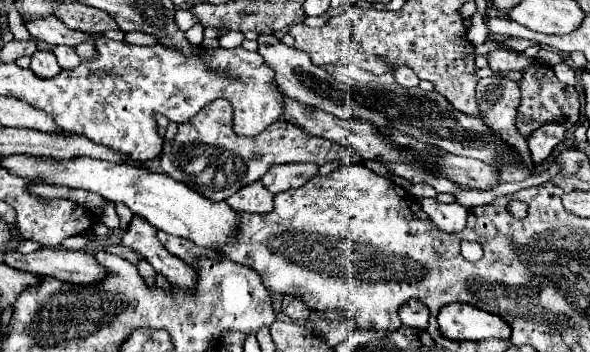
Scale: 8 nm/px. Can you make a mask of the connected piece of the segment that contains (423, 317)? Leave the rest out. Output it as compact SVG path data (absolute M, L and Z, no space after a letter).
M408 300L400 306L400 320L404 326L424 330L428 326L428 308L420 300Z

